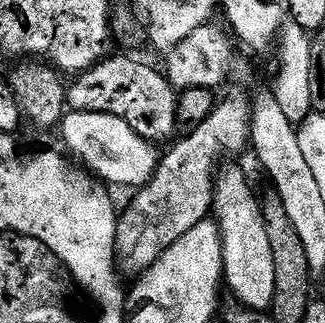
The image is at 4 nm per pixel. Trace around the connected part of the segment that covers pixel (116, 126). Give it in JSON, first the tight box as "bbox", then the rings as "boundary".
{"bbox":[60,111,160,186],"boundary":[[[67,111],[60,121],[62,140],[66,143],[65,151],[71,157],[79,156],[81,163],[97,179],[107,185],[134,184],[141,186],[150,179],[158,167],[160,152],[151,141],[146,140],[122,116],[116,114],[100,114],[99,112]]]}

